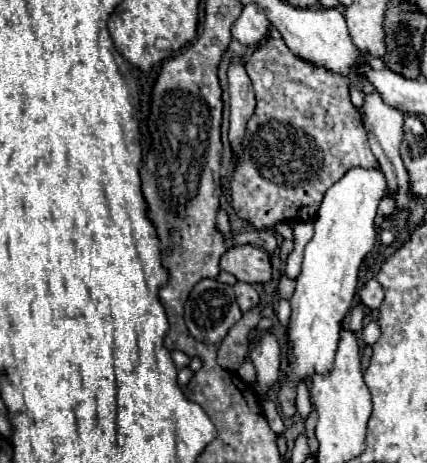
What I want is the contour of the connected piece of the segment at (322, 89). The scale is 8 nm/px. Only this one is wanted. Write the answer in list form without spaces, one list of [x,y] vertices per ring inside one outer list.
[[[267,38],[247,60],[257,106],[241,140],[243,154],[231,178],[231,204],[239,218],[257,230],[269,230],[279,222],[313,222],[323,194],[351,166],[379,166],[367,146],[367,132],[359,110],[349,100],[349,78],[319,70],[297,58],[283,40]]]

